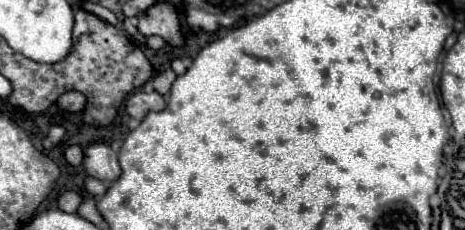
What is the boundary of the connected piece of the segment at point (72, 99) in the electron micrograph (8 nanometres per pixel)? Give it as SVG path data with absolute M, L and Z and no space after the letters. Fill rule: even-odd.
M65 92L59 100L57 100L57 104L59 104L59 108L63 108L63 110L67 110L67 112L81 112L83 108L85 108L85 96L81 94L81 92Z

